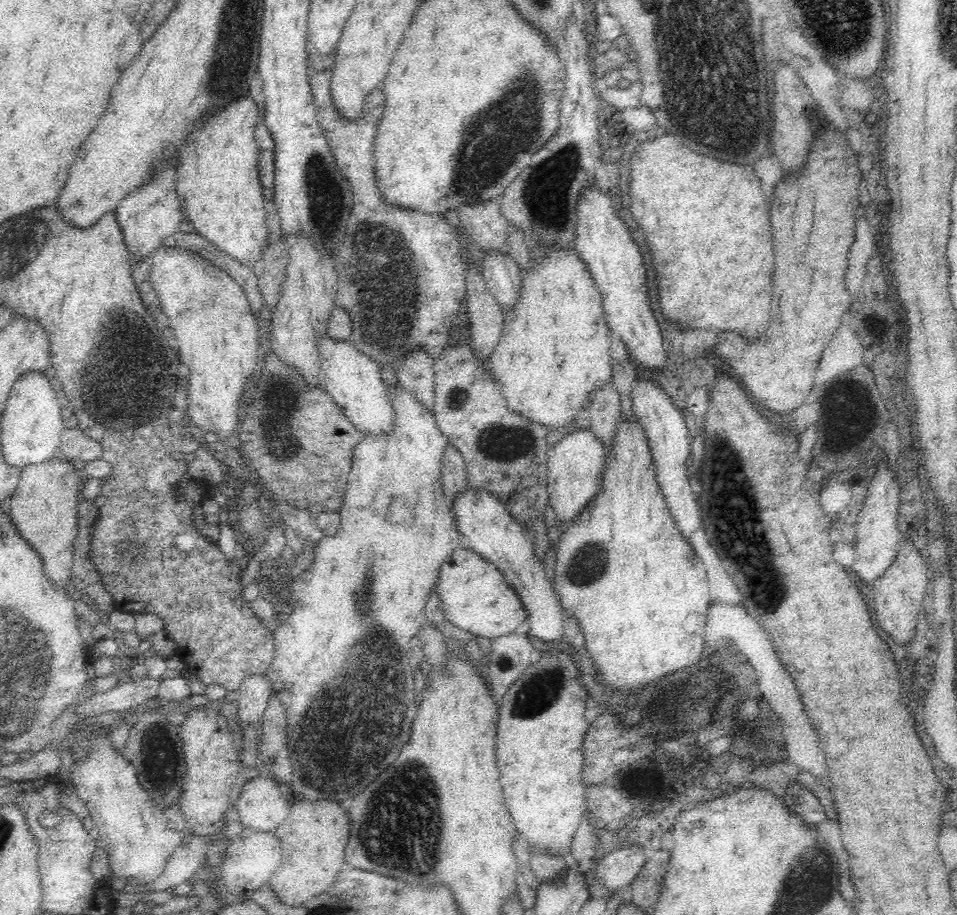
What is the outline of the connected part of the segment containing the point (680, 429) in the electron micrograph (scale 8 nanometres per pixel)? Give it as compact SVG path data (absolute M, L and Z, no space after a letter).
M638 378L632 386L632 413L636 421L642 425L642 431L646 435L652 465L656 472L658 489L664 495L664 501L672 513L672 519L676 521L684 541L691 546L691 536L694 531L703 528L701 526L700 501L692 493L690 480L687 473L690 455L691 435L688 433L684 415L676 406L666 392L660 388L658 383L650 378Z

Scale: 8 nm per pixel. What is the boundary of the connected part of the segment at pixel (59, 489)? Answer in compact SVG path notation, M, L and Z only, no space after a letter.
M52 457L46 462L28 465L22 470L20 484L9 498L6 507L20 536L40 555L44 576L50 579L54 587L66 592L69 592L67 582L72 566L72 546L78 534L78 491L83 480L81 471L74 470L68 458L58 460Z

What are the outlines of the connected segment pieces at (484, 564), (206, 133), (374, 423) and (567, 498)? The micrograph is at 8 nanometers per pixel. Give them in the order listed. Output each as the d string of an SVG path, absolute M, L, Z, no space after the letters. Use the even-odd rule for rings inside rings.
M467 545L456 548L444 561L435 590L446 621L478 638L492 640L512 634L519 624L527 620L526 609L522 607L518 593L508 585L498 568Z
M242 95L238 101L232 101L230 104L224 106L223 109L220 109L218 112L215 112L213 115L210 115L206 120L198 120L203 121L202 126L196 126L196 128L192 128L192 136L189 136L187 143L183 144L181 148L181 153L179 154L179 165L177 166L177 179L176 179L176 194L178 195L178 201L180 201L180 206L182 207L183 214L186 220L192 224L192 232L204 237L204 239L208 240L208 242L212 243L216 249L226 253L226 255L232 257L232 259L238 261L238 263L242 265L246 265L250 267L252 270L256 270L258 273L260 271L260 259L262 258L263 251L267 249L268 243L268 228L266 228L266 210L264 209L264 198L262 197L262 185L260 185L260 179L258 179L258 154L260 154L260 149L258 145L254 142L254 132L256 129L256 120L258 120L258 107L250 98L250 95Z
M320 338L320 363L322 363L322 389L334 400L346 419L366 435L389 435L393 431L394 405L389 390L384 385L380 368L359 352L354 344Z
M579 429L564 436L547 451L549 506L564 529L571 525L571 522L588 506L588 503L591 503L599 491L606 470L607 450L592 431Z

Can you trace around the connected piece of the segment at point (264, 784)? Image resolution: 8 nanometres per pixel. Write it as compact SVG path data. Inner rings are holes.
M259 774L246 781L234 807L240 814L244 829L272 832L289 814L289 803L280 792L279 782L270 775Z

